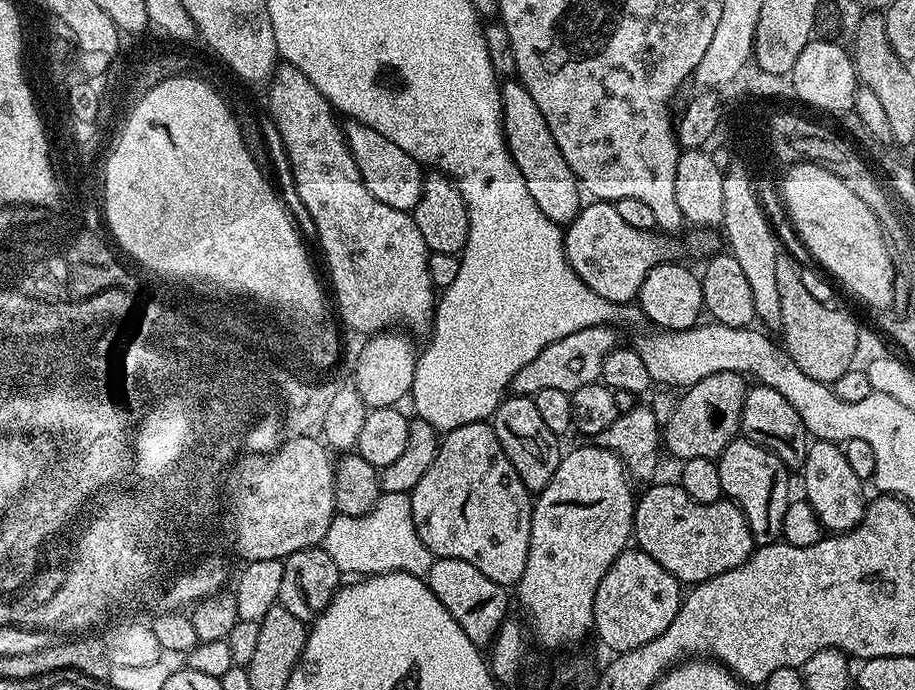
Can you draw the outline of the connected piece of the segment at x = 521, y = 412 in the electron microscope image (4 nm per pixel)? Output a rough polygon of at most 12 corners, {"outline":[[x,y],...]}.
{"outline":[[505,395],[490,423],[529,493],[554,478],[558,437],[531,396]]}

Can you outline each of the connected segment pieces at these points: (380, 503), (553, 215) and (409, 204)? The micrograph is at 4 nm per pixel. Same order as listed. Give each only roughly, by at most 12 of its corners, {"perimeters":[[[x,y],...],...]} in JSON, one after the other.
{"perimeters":[[[409,493],[335,515],[322,547],[342,574],[427,577]],[[519,79],[500,85],[504,141],[530,198],[556,224],[582,189]],[[365,124],[343,125],[366,190],[411,213],[426,179],[406,150]]]}

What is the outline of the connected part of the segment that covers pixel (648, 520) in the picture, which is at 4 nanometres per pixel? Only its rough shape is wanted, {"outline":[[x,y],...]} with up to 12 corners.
{"outline":[[679,483],[639,493],[632,536],[684,586],[752,556],[742,510]]}

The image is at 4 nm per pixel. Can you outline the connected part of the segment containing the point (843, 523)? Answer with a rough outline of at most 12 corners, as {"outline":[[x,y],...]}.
{"outline":[[813,439],[803,499],[828,534],[864,521],[865,481],[839,443]]}

